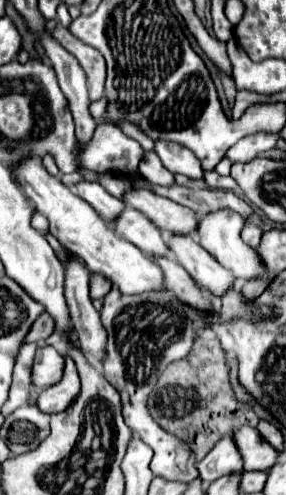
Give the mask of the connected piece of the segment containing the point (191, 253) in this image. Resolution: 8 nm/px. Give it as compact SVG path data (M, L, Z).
M173 235L167 239L173 257L185 267L185 271L197 281L201 289L215 297L223 297L229 289L233 289L235 277L219 265L195 239Z

